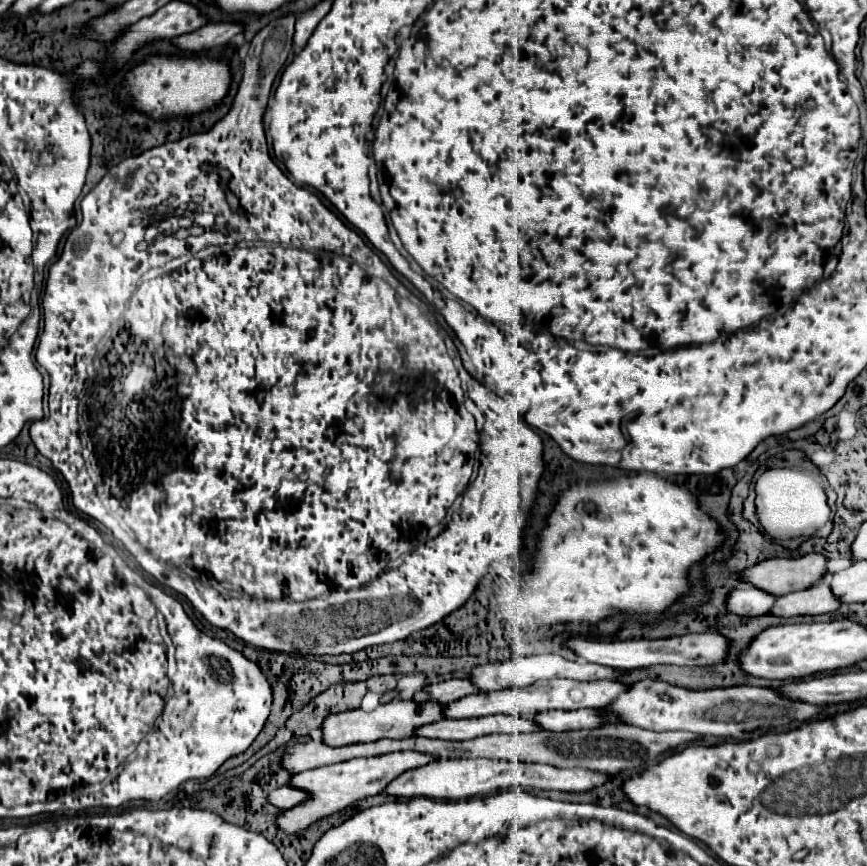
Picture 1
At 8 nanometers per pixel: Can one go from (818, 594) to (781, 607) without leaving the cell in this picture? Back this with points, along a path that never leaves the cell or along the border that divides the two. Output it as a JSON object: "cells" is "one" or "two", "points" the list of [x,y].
{"cells":"one","points":[[799,599]]}

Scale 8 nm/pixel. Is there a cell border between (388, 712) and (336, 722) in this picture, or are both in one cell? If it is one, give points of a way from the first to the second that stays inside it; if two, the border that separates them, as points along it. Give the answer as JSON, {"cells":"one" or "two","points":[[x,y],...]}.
{"cells":"one","points":[[363,727]]}

